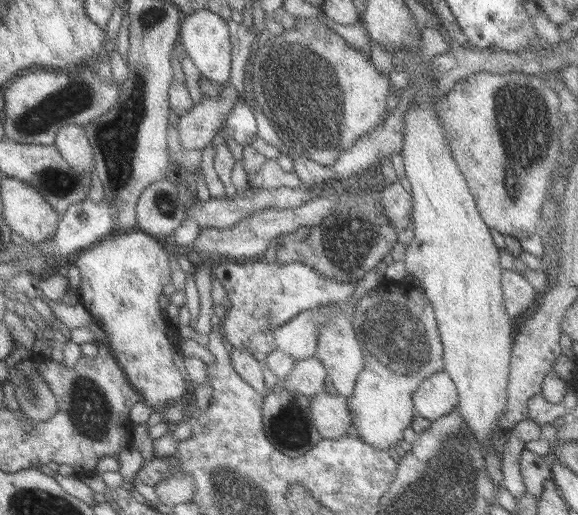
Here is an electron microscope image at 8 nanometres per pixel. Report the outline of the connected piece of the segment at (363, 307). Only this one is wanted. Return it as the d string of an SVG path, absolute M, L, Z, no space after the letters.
M381 277L378 284L356 302L356 310L351 322L354 335L364 358L352 395L346 397L346 406L350 412L350 424L356 430L358 439L375 450L388 451L403 438L402 430L412 422L412 392L422 379L443 370L441 342L433 311L423 292L416 290L408 281L392 281Z

